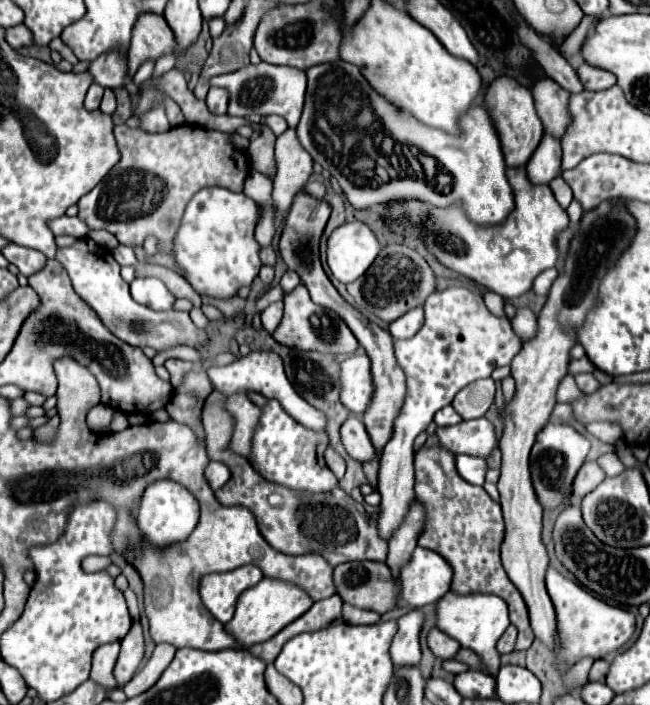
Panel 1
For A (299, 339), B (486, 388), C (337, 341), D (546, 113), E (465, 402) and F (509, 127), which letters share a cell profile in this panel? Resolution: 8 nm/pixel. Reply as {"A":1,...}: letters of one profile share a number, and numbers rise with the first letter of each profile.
{"A":1,"B":2,"C":1,"D":3,"E":2,"F":4}

